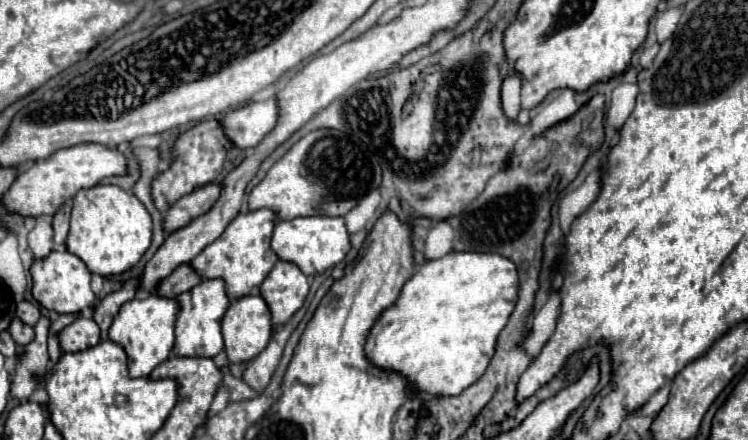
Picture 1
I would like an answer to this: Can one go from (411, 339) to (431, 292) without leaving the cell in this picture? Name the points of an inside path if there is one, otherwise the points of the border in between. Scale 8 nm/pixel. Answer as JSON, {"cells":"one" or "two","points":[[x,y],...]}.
{"cells":"one","points":[[423,321]]}

